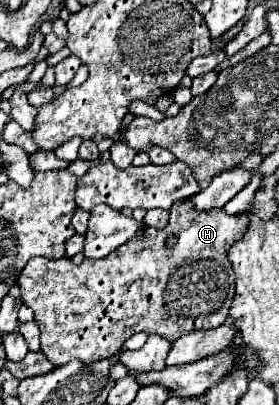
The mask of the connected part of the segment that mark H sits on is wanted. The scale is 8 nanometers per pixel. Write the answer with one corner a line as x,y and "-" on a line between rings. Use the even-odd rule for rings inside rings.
178,200
178,204
170,208
170,220
164,230
142,228
138,236
122,244
118,252
110,252
110,256
98,260
84,258
80,266
66,256
60,260
30,260
18,276
18,286
22,302
34,310
34,320
40,326
44,356
54,366
62,366
74,358
80,358
84,364
92,364
118,354
122,344
138,332
158,334
168,342
174,342
186,332
216,328
228,318
228,310
234,300
234,270
228,260
228,250
236,240
242,240
248,230
248,222
248,214
228,216
224,210
194,212
194,208
190,208
190,200
-
170,234
178,238
172,250
166,248
166,238

